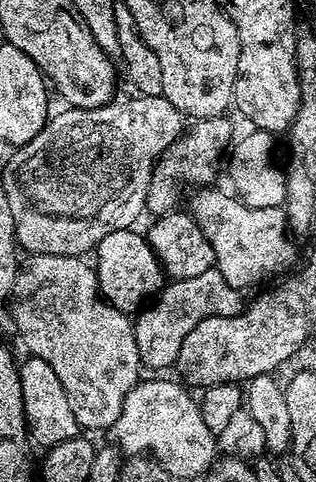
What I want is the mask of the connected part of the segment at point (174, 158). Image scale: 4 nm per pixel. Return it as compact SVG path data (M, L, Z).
M228 114L219 117L198 119L188 129L181 132L167 149L157 158L153 166L153 176L145 194L144 210L150 211L150 216L165 215L178 206L177 197L179 189L184 183L197 183L195 185L213 185L217 179L217 170L222 170L221 154L230 150L234 142L233 123Z

